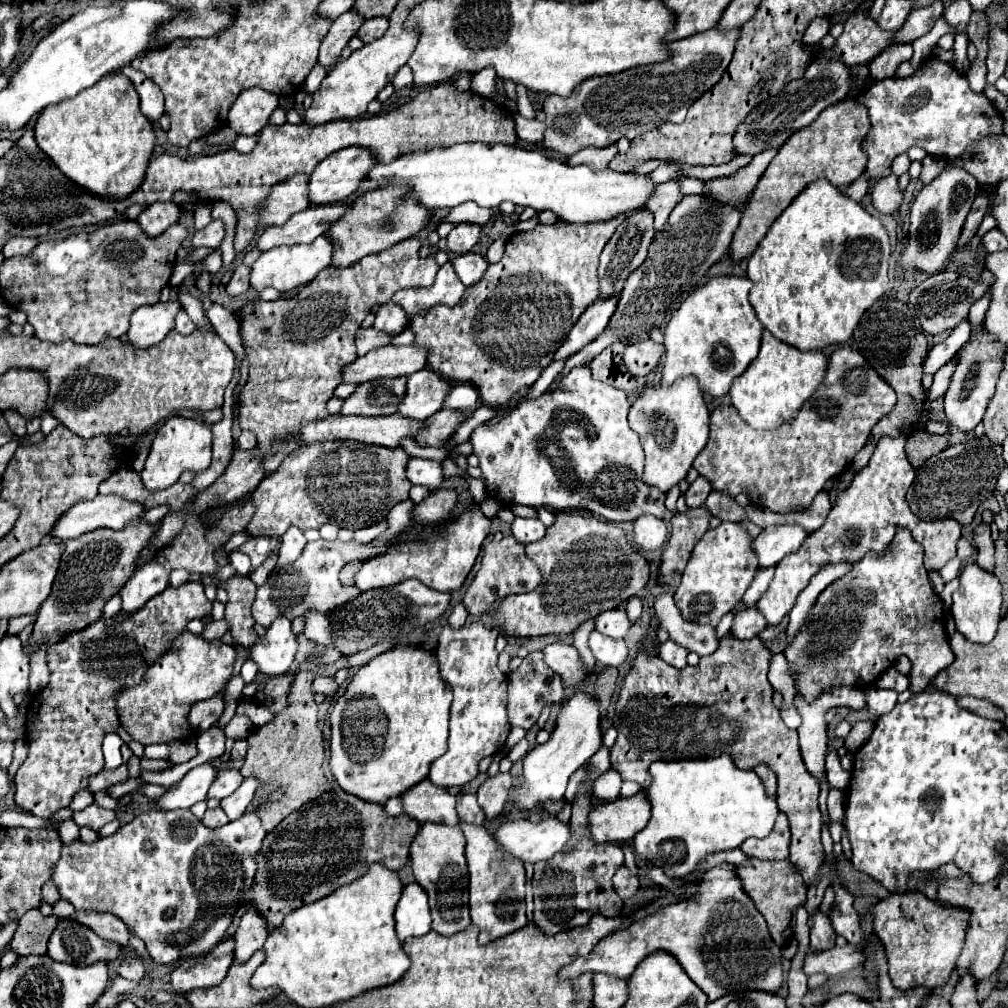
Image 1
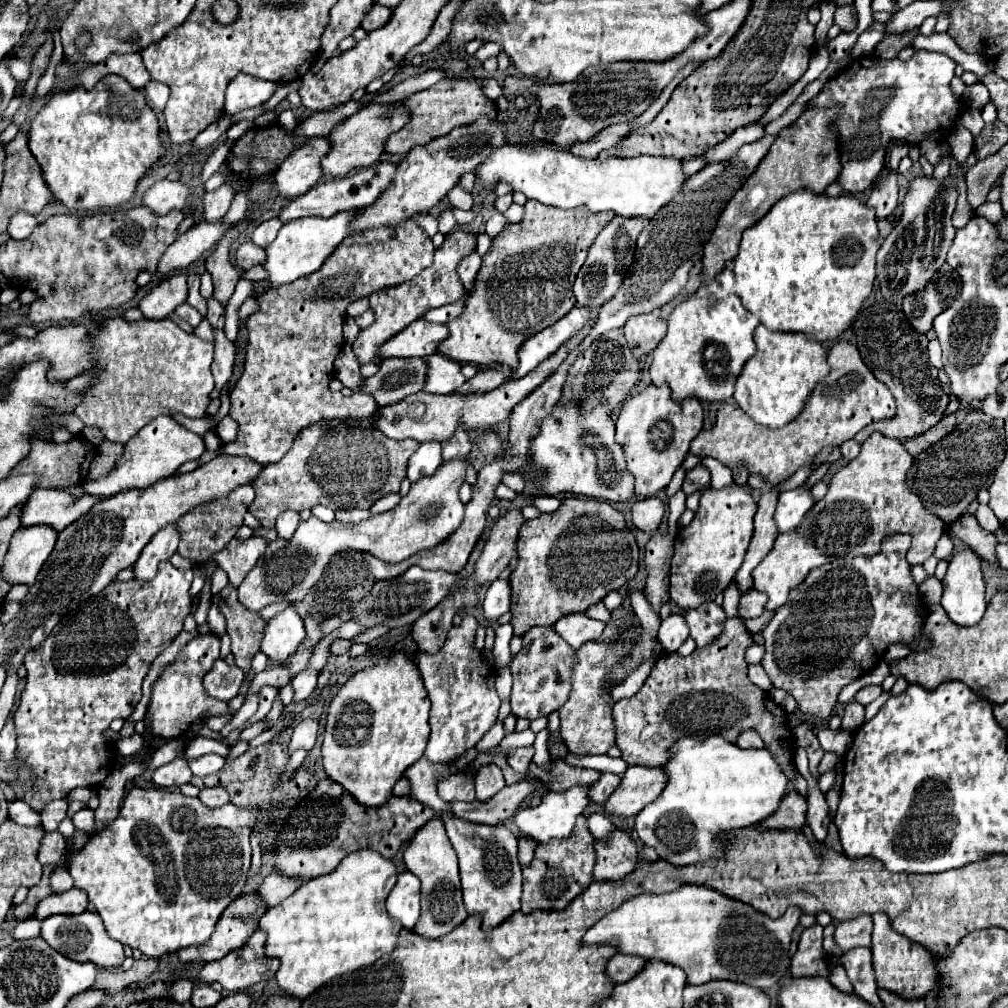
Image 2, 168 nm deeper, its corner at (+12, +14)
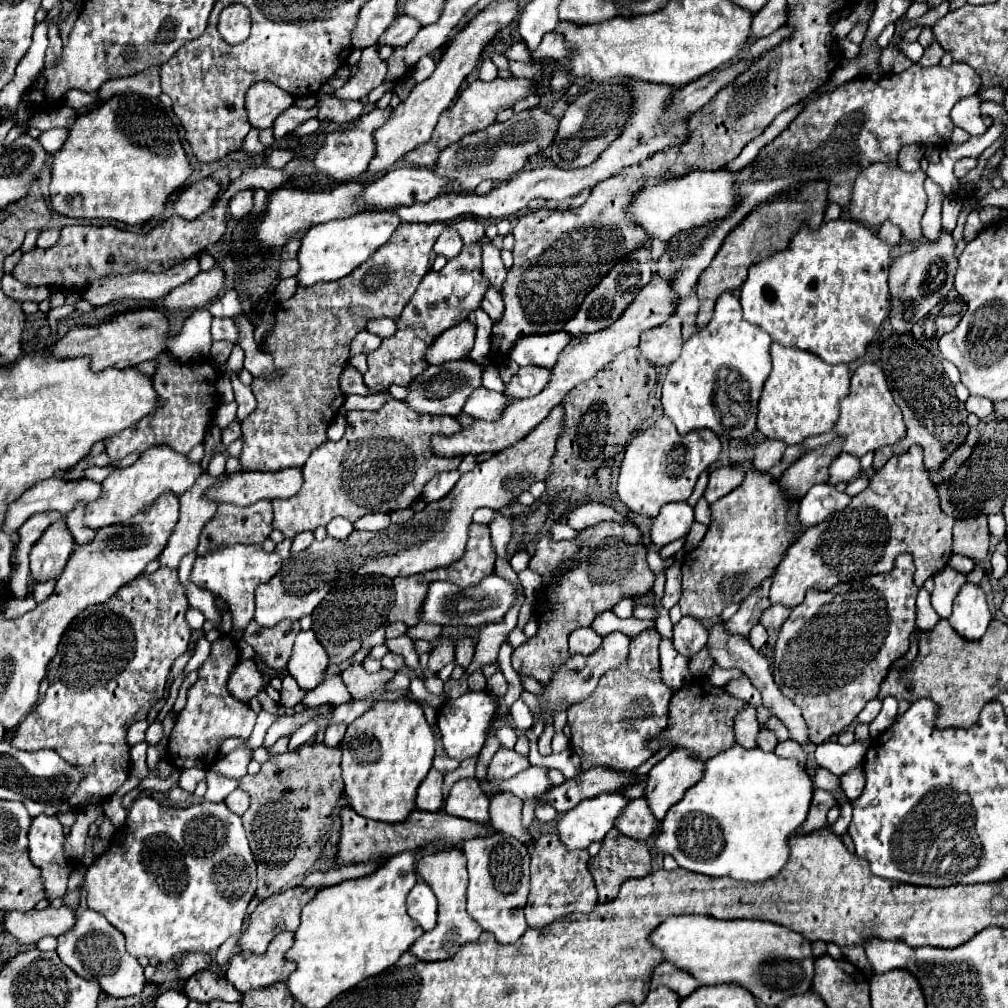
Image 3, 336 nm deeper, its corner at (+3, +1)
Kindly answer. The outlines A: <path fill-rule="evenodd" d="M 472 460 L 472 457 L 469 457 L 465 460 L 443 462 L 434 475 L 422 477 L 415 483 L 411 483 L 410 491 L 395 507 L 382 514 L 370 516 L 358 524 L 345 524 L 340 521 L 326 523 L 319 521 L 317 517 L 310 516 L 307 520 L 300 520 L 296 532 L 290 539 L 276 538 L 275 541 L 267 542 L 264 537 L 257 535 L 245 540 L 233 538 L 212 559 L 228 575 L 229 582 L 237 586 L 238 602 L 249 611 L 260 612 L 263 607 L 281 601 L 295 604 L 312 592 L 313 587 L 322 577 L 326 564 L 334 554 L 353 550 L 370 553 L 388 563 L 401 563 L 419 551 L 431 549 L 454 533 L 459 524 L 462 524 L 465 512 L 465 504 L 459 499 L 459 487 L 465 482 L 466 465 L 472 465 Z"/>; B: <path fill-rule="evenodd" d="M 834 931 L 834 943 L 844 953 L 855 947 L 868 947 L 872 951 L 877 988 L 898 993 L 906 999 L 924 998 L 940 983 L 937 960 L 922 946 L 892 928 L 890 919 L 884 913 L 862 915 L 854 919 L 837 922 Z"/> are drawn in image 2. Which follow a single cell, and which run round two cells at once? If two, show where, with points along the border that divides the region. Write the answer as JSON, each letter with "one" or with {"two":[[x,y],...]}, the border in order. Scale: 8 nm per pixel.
{"A":{"two":[[269,542],[255,564],[238,586]]},"B":{"two":[[871,916],[872,932],[870,947]]}}

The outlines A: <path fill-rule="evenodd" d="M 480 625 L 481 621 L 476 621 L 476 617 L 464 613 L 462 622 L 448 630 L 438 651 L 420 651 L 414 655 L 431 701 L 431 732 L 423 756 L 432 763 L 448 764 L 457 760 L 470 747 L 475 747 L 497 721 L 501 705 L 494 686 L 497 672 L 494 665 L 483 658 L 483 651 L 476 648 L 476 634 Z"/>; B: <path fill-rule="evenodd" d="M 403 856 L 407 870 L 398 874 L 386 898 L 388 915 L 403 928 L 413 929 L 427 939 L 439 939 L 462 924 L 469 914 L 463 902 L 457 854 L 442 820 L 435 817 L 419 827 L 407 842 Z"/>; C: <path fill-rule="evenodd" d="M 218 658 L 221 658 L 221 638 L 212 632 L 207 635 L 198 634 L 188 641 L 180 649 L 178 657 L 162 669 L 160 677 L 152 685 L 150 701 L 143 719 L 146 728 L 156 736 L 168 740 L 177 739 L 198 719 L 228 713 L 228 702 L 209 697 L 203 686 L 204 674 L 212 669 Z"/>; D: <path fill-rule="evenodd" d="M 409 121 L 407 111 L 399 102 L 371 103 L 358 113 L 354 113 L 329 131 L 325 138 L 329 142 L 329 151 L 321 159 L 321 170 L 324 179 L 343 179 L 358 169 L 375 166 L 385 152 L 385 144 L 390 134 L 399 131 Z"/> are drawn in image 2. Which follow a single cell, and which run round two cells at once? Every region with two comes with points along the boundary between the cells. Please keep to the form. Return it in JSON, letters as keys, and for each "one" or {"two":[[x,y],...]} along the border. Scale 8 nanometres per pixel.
{"A":"one","B":{"two":[[406,870],[410,870],[417,877],[420,884],[420,911],[413,928]]},"C":"one","D":"one"}

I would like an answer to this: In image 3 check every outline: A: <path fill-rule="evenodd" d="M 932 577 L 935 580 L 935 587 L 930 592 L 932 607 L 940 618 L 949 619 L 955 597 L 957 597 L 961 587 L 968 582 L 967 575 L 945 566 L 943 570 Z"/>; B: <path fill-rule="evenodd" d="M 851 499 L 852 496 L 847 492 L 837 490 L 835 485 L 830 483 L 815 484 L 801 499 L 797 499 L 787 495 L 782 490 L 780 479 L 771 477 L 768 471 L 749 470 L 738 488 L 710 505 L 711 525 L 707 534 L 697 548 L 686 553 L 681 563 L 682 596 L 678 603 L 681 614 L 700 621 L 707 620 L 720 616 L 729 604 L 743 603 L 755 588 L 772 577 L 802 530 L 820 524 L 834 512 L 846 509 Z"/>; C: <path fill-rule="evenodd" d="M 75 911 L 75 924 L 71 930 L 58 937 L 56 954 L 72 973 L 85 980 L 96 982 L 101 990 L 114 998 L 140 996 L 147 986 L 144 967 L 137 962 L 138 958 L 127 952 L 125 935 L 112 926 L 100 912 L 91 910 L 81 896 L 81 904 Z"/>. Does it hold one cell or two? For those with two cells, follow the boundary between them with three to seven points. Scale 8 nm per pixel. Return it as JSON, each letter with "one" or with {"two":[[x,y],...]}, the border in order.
{"A":"one","B":{"two":[[800,499],[798,502],[798,521],[803,529]]},"C":"one"}

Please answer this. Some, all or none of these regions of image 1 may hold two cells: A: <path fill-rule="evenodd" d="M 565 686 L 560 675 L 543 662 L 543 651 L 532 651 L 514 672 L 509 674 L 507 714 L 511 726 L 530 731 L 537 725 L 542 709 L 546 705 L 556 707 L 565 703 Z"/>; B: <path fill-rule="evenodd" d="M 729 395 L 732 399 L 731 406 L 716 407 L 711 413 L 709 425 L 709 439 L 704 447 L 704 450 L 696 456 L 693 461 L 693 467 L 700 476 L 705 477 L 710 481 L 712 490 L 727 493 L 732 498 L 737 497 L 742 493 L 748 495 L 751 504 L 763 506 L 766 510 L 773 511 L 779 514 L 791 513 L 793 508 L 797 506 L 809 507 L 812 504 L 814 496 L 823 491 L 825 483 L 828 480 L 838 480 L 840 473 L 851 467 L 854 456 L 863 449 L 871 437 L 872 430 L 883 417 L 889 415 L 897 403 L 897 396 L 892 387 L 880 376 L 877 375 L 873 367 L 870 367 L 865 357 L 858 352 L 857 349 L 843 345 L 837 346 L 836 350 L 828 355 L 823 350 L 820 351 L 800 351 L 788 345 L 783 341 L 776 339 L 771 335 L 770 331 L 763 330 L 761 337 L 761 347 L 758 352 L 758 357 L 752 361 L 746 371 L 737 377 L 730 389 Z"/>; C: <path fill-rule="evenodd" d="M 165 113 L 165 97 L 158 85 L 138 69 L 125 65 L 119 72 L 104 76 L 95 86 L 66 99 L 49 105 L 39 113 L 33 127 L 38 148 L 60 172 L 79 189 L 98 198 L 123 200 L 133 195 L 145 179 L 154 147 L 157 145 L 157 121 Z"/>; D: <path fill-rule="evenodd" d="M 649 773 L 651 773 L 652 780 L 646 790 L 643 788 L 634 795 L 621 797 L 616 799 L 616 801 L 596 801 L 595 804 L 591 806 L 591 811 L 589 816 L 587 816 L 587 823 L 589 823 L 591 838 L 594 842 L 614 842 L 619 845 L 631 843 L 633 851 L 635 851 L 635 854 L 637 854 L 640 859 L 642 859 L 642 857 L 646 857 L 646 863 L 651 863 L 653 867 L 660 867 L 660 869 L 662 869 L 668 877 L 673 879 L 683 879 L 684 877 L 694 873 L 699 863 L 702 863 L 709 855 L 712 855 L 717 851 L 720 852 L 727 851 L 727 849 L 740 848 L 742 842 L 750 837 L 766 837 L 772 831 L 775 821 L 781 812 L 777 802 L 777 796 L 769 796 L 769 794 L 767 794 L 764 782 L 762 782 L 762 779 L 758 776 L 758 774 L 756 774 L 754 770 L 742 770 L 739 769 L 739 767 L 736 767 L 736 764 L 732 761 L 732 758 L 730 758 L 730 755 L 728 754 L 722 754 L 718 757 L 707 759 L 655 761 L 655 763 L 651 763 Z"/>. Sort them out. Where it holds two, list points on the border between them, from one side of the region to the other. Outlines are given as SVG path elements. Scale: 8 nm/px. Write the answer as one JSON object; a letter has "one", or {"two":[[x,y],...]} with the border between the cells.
{"A":"one","B":{"two":[[829,355],[821,384],[802,404],[796,415],[777,428],[754,428],[731,406]]},"C":{"two":[[120,70],[133,84],[139,98],[140,112],[146,119],[156,125]]},"D":{"two":[[646,790],[646,797],[650,804],[650,815],[645,825],[633,837],[631,843]]}}

